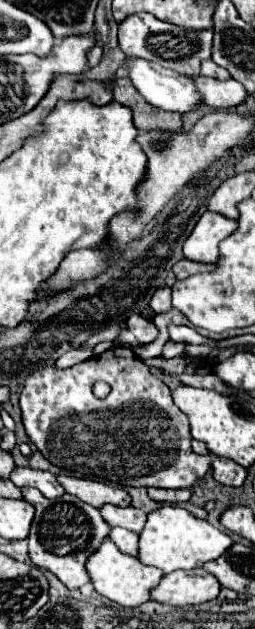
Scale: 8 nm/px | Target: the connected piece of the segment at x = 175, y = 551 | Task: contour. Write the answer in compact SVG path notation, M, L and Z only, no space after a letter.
M164 505L152 513L148 513L146 525L140 531L140 549L138 559L144 565L152 565L162 569L164 573L172 573L178 569L194 569L202 567L206 561L220 557L232 545L230 535L212 527L210 523L196 519L186 509L176 505Z

